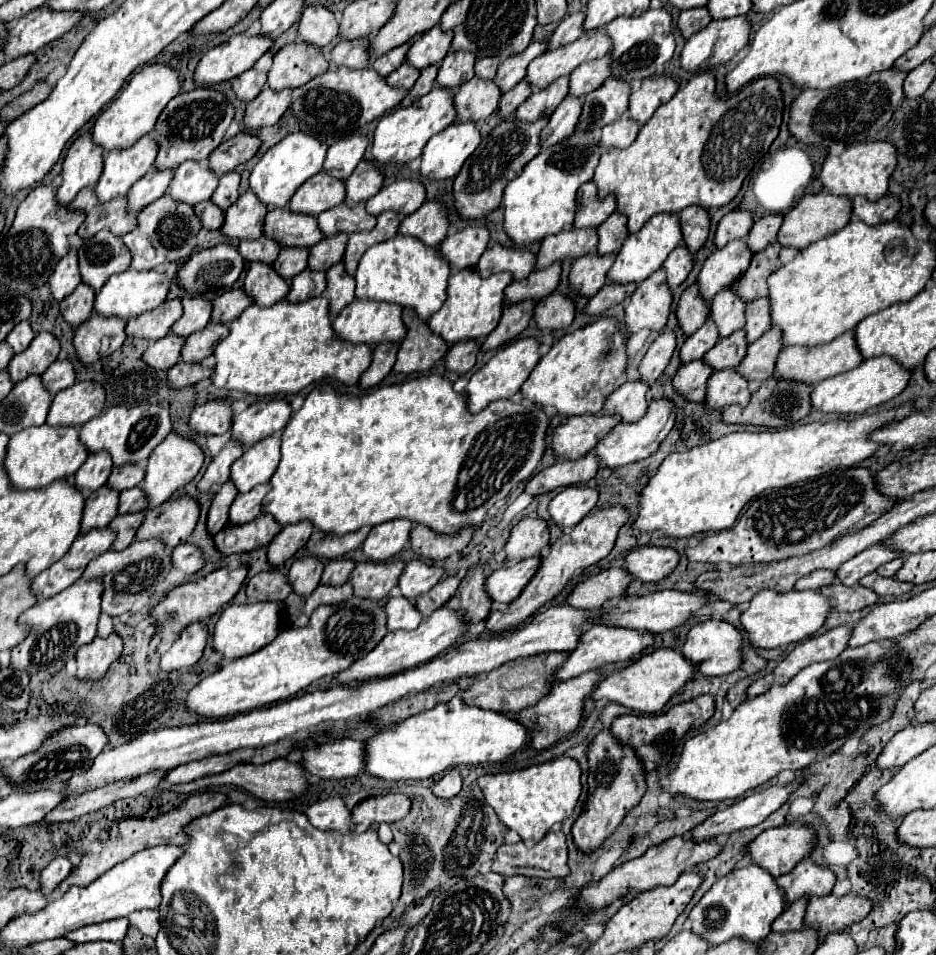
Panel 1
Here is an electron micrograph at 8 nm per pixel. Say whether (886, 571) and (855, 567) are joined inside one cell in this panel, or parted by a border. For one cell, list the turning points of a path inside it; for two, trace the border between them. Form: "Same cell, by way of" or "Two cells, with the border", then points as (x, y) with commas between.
Two cells, with the border (876, 572), (876, 570), (879, 567), (881, 567), (881, 565), (887, 564), (889, 561), (893, 561), (893, 559), (904, 558)

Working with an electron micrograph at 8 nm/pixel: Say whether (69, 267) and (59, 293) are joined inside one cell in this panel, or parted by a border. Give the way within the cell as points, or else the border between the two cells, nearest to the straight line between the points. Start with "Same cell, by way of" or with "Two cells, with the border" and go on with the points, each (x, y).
Same cell, by way of (65, 280)

